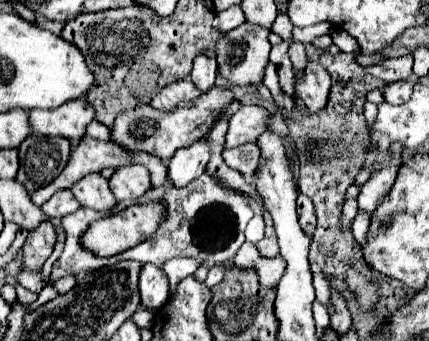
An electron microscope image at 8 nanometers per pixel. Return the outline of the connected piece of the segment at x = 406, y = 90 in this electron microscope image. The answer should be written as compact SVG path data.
M405 80L405 82L391 82L383 90L383 96L385 96L385 102L389 104L403 104L411 98L411 92L413 92L413 82Z

